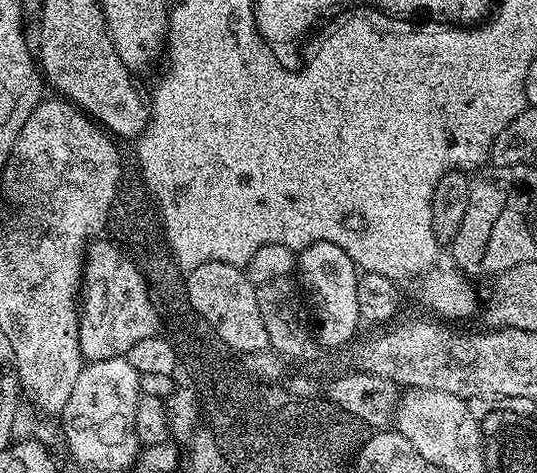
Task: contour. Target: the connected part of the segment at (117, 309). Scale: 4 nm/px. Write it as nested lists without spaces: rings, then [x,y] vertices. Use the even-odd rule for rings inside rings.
[[[104,237],[95,238],[86,248],[80,288],[78,341],[83,360],[95,363],[117,355],[125,356],[126,351],[132,349],[132,345],[136,345],[136,341],[144,341],[144,337],[159,334],[158,315],[160,315],[159,308],[153,308],[147,303],[145,287],[138,279],[138,274],[135,274],[134,268],[125,263],[114,247],[105,245]]]

